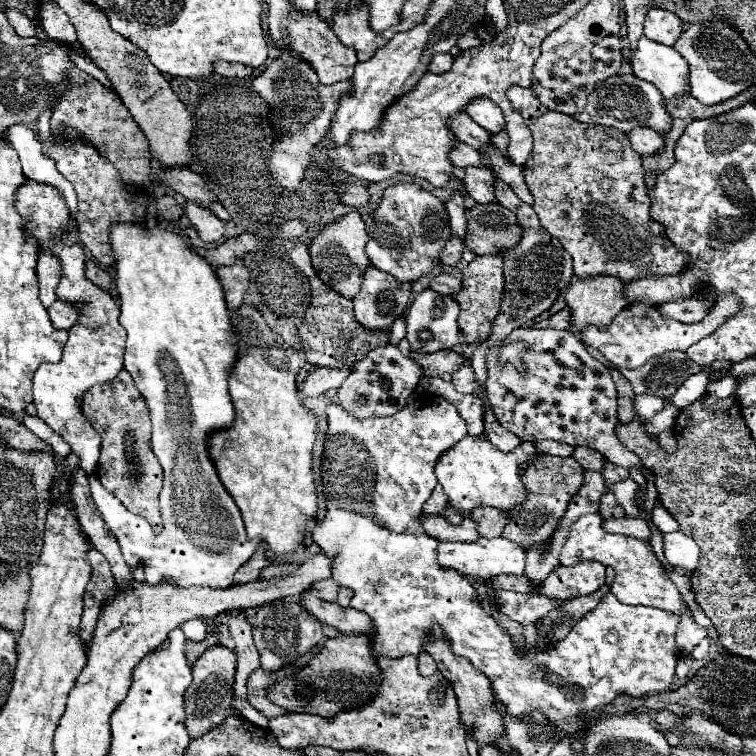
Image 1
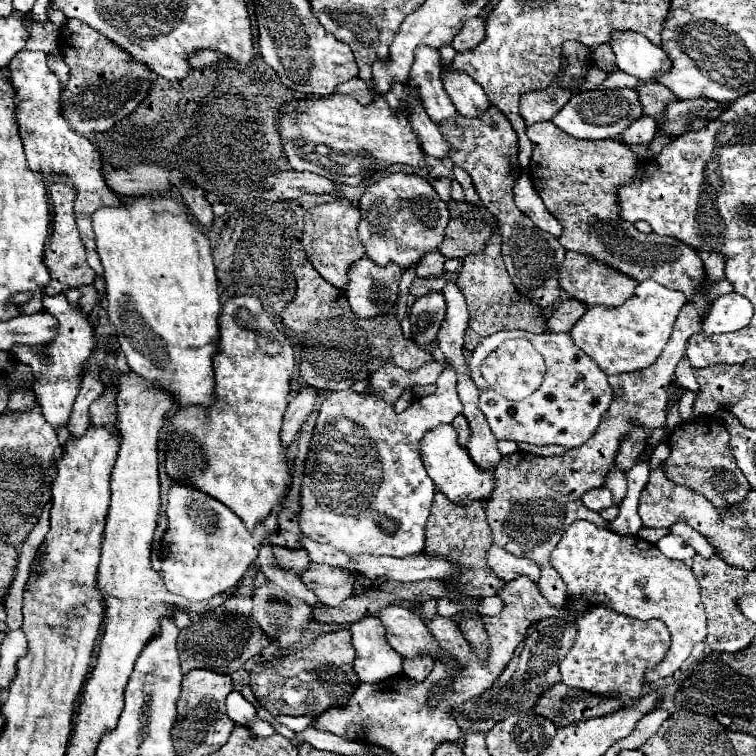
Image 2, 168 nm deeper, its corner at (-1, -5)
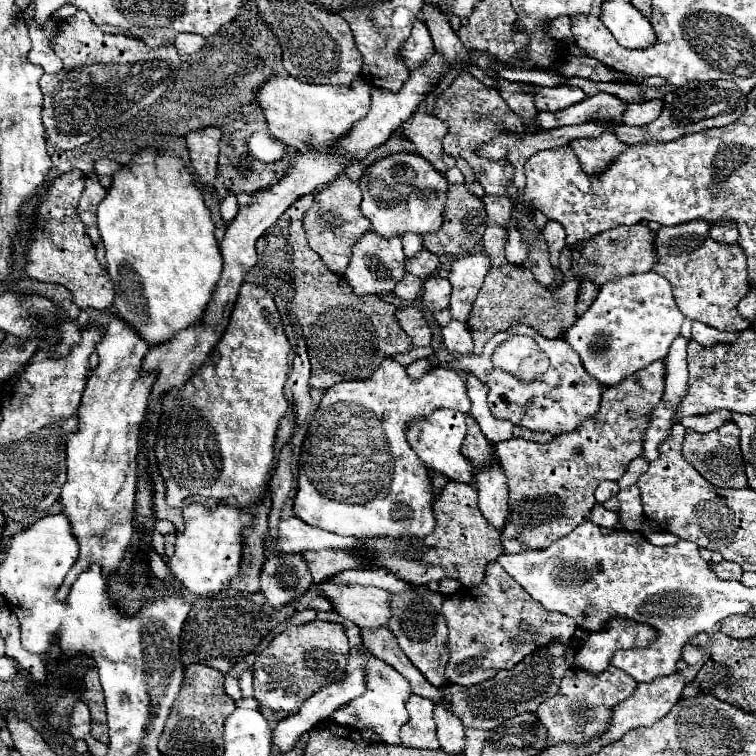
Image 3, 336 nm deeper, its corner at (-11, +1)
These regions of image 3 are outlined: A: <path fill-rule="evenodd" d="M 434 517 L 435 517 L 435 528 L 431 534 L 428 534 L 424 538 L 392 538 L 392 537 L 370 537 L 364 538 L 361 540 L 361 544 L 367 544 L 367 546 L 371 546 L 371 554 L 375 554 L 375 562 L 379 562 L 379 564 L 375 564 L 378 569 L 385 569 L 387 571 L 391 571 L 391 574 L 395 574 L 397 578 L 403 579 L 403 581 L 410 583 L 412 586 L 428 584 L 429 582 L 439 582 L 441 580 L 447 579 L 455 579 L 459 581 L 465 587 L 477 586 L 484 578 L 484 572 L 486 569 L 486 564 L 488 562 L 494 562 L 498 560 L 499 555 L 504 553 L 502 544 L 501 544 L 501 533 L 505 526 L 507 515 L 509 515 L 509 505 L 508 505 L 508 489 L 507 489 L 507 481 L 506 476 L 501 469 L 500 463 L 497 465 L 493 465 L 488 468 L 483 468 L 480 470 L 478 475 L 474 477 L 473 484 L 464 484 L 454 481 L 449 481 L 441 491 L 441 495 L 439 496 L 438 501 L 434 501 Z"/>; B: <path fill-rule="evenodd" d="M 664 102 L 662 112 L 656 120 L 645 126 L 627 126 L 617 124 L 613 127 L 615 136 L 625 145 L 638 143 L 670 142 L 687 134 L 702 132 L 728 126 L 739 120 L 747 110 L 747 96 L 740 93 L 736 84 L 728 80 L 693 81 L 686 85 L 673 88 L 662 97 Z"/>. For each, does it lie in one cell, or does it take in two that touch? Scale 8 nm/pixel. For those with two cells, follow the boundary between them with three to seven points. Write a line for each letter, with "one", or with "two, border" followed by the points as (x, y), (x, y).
A: two, border (473, 484), (476, 490), (477, 507), (480, 513), (490, 525), (499, 531)
B: one

